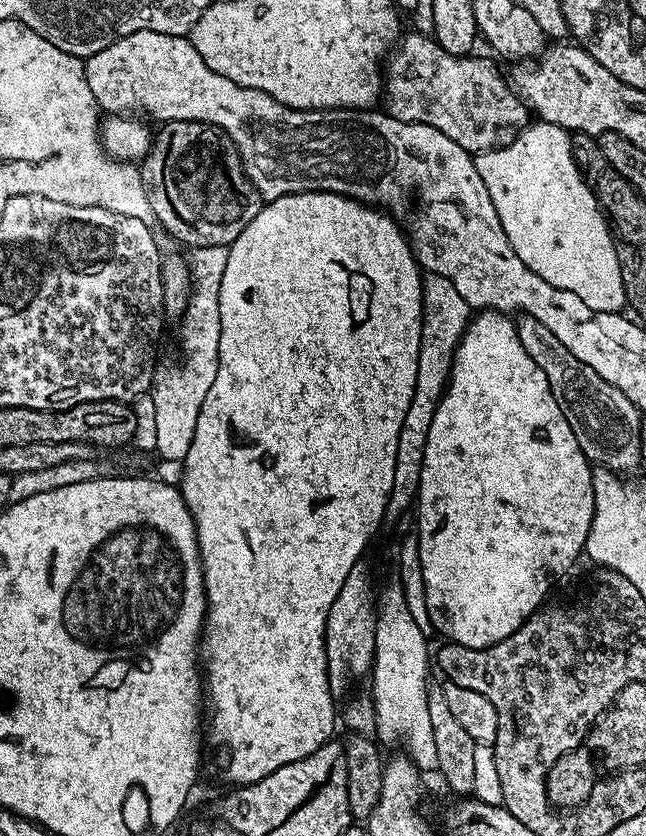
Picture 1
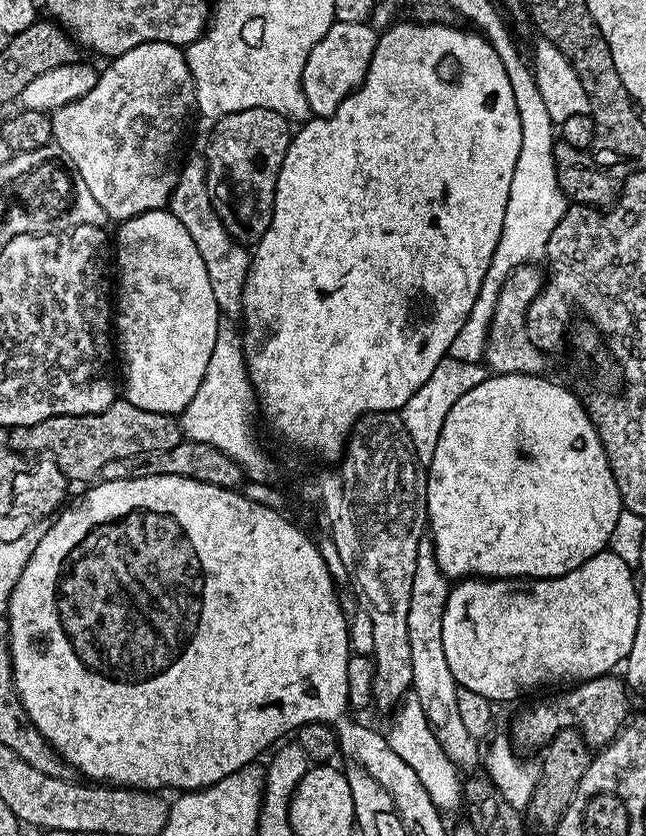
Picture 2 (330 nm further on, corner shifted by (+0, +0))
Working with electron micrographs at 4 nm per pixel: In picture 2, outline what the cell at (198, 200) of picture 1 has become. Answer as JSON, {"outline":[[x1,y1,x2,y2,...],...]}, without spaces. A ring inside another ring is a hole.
{"outline":[[251,108,226,114,211,127,208,149,202,153,202,159,212,205,237,242,255,245,272,225,278,174,294,135,293,125,274,110]]}

